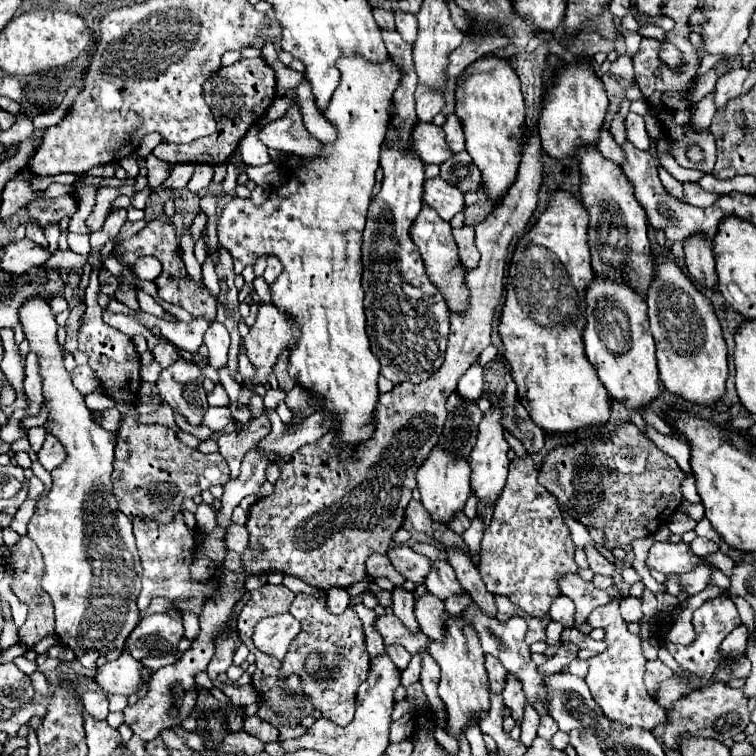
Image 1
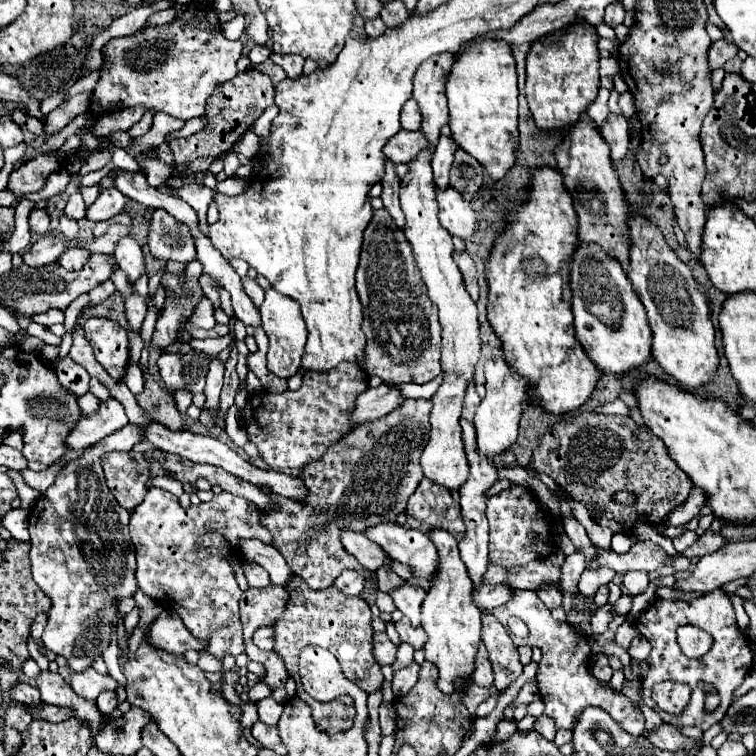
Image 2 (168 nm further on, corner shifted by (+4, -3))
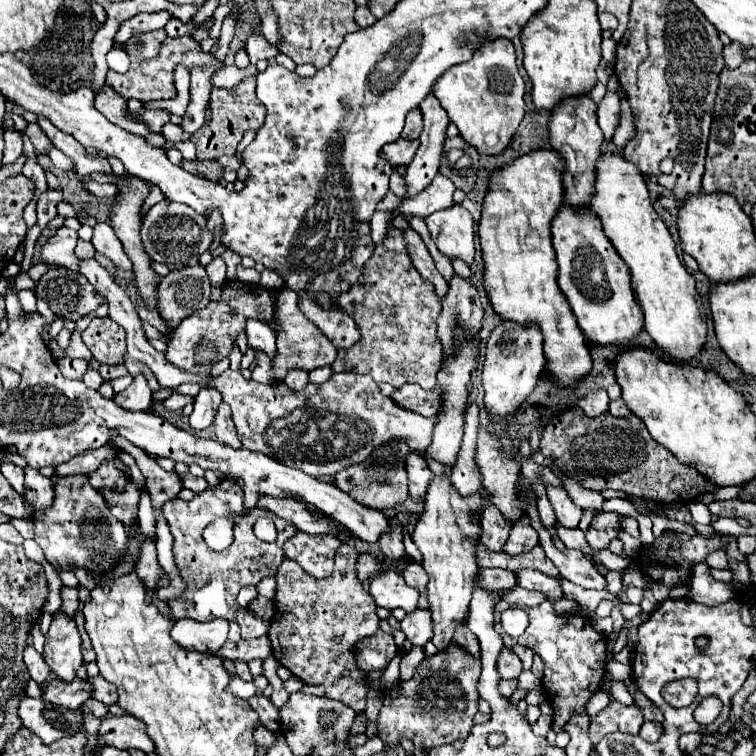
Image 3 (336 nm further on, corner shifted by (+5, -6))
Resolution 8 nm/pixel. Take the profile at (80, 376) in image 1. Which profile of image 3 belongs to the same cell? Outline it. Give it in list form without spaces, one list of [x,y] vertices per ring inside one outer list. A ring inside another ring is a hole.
[[[69,356],[57,360],[57,364],[59,364],[61,374],[65,378],[69,378],[69,380],[81,380],[83,374],[85,374],[85,370],[89,368],[85,360],[75,360],[75,358],[69,358]]]

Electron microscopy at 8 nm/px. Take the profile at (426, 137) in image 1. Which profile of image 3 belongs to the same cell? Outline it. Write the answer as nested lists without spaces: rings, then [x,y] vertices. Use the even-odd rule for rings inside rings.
[[[399,138],[397,142],[385,144],[381,148],[381,154],[385,156],[385,160],[391,166],[409,164],[413,160],[413,154],[417,152],[417,146],[419,146],[419,140],[403,140],[403,138]]]

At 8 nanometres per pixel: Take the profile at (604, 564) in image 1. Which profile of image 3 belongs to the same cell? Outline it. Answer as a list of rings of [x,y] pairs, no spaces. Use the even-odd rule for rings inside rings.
[[[547,486],[547,498],[555,510],[555,516],[559,520],[559,524],[567,526],[567,528],[575,528],[579,526],[581,520],[581,508],[567,496],[567,492],[559,486]]]

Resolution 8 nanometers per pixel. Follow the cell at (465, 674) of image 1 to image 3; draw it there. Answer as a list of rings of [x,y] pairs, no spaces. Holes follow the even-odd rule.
[[[447,474],[433,476],[425,502],[423,514],[411,534],[415,546],[423,554],[423,568],[429,574],[429,612],[433,616],[433,642],[439,650],[451,644],[455,626],[465,622],[469,614],[469,600],[473,592],[477,566],[477,540],[481,534],[479,520],[473,522],[473,510],[481,510],[481,494],[461,496],[453,490]]]

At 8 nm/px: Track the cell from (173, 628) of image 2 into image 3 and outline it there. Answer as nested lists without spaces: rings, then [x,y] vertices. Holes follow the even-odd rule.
[[[183,618],[175,622],[171,630],[171,638],[179,646],[189,650],[217,652],[225,644],[227,632],[229,632],[229,622],[223,618],[211,622],[197,622],[191,618]]]

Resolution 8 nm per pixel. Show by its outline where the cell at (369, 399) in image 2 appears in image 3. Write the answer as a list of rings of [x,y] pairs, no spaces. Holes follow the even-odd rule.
[[[405,384],[393,394],[395,402],[407,410],[413,410],[423,416],[435,416],[437,406],[441,406],[441,390],[423,390],[417,384]]]

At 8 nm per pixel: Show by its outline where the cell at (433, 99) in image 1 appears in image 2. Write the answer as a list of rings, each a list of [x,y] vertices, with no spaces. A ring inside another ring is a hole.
[[[414,97],[404,103],[402,113],[400,113],[400,123],[402,123],[402,129],[408,129],[408,131],[418,131],[420,129],[422,115],[418,111],[418,103],[416,103]]]

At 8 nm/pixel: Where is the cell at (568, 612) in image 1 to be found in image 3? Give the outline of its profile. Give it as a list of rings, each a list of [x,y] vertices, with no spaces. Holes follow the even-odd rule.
[[[515,570],[515,578],[517,578],[517,584],[525,590],[539,590],[543,594],[547,594],[551,600],[559,600],[563,598],[563,592],[561,592],[561,586],[559,586],[559,578],[551,578],[543,572],[537,572],[537,570]]]

